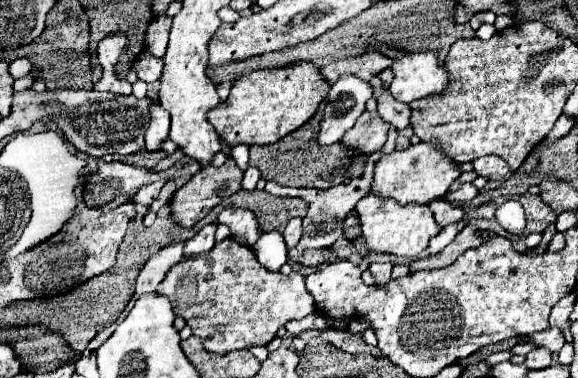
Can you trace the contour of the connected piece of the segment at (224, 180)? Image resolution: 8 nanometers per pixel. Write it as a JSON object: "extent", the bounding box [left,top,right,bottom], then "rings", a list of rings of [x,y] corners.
{"extent":[169,159,243,229],"rings":[[[229,159],[223,167],[215,167],[215,165],[207,165],[203,167],[195,177],[191,177],[171,199],[169,209],[171,209],[171,219],[185,227],[191,229],[197,221],[201,221],[215,205],[219,205],[225,197],[231,197],[233,193],[237,193],[241,189],[241,179],[243,179],[243,171],[235,165],[233,159]]]}

